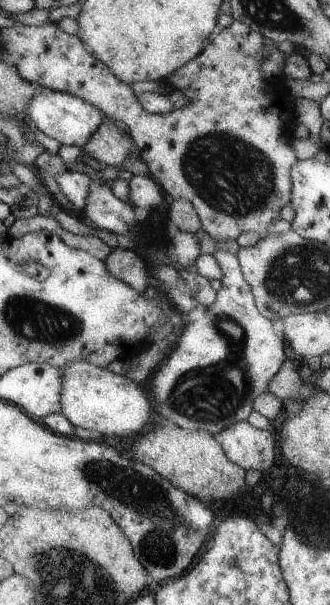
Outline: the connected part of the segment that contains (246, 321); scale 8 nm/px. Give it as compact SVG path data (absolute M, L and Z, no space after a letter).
M223 249L212 255L223 270L223 288L217 290L215 304L207 308L204 319L189 322L181 328L179 338L155 368L149 380L153 378L151 396L155 402L156 414L159 412L161 416L165 416L159 423L170 420L181 428L216 436L228 426L247 420L253 412L254 400L270 391L270 380L283 366L289 348L275 328L274 322L261 316L237 257Z

